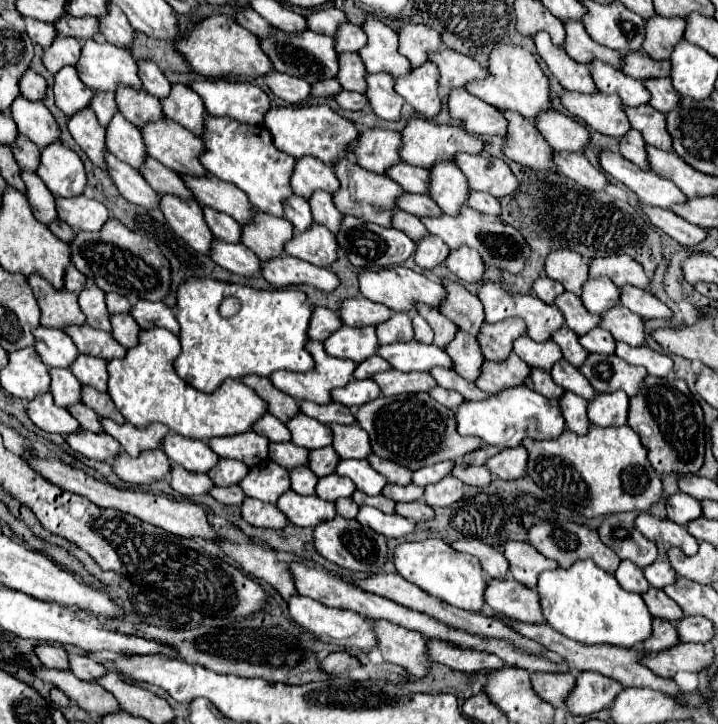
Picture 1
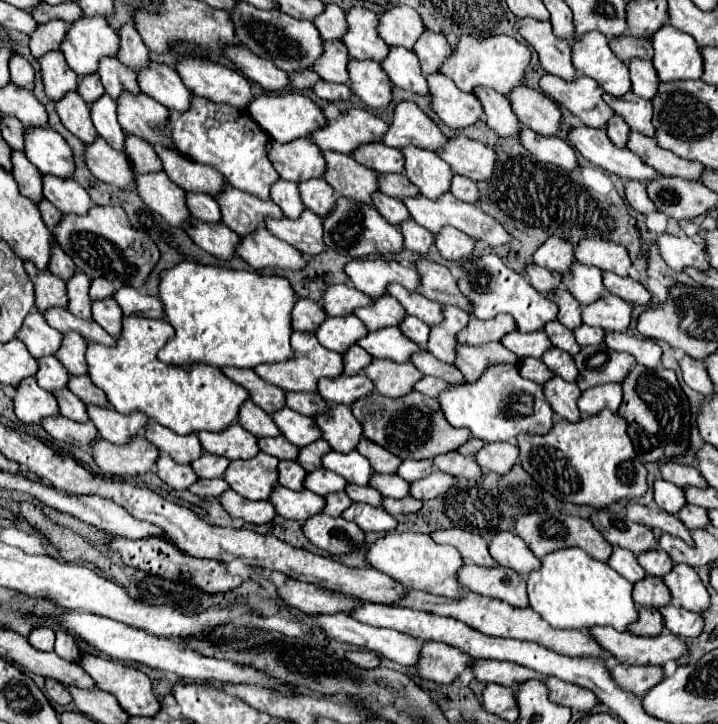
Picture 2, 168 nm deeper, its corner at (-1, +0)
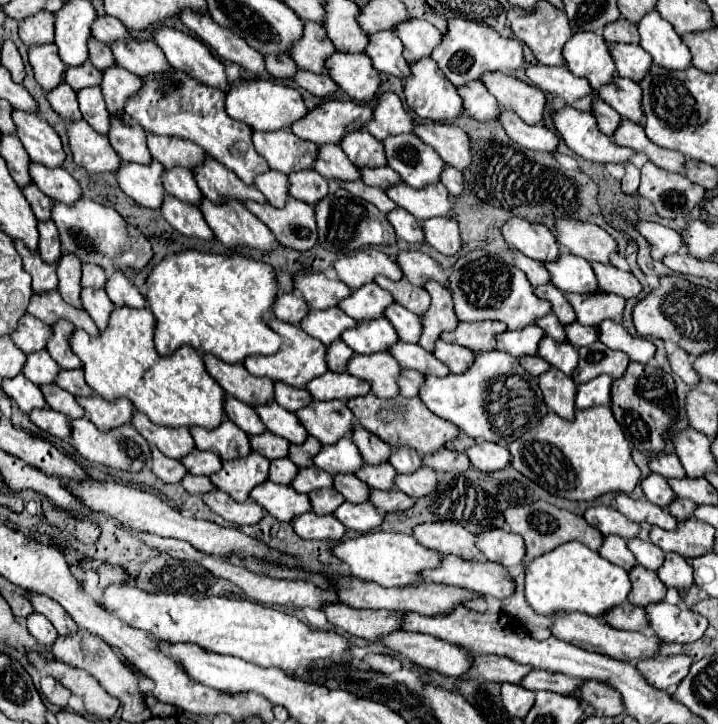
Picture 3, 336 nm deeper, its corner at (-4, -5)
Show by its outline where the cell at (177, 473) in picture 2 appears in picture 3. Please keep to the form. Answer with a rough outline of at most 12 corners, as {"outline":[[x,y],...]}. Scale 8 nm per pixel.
{"outline":[[152,448],[152,472],[168,484],[188,474],[180,460]]}

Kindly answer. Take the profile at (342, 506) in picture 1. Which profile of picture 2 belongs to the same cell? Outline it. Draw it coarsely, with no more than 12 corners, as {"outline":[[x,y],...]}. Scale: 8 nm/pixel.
{"outline":[[345,491],[327,493],[323,513],[339,517],[351,499]]}

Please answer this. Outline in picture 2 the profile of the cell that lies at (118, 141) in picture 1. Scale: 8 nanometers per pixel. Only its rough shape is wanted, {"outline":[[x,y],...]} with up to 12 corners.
{"outline":[[105,93],[89,107],[97,133],[123,151],[115,101]]}

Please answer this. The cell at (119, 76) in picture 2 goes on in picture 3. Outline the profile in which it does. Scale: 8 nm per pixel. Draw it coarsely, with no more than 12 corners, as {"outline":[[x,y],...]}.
{"outline":[[94,40],[90,44],[90,62],[104,72],[116,66],[106,44]]}

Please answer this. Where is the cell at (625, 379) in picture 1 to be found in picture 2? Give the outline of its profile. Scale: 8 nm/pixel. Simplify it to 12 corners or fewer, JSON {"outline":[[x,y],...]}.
{"outline":[[603,343],[581,347],[573,359],[581,391],[621,383],[631,355]]}

